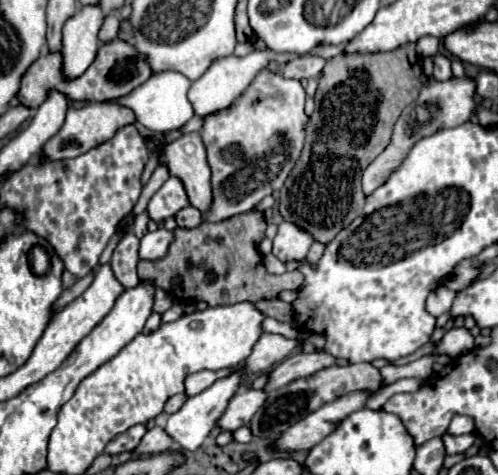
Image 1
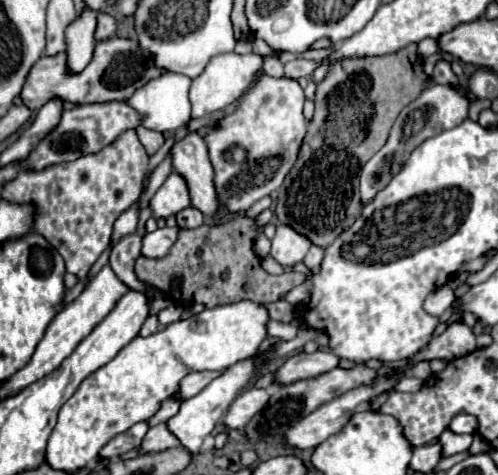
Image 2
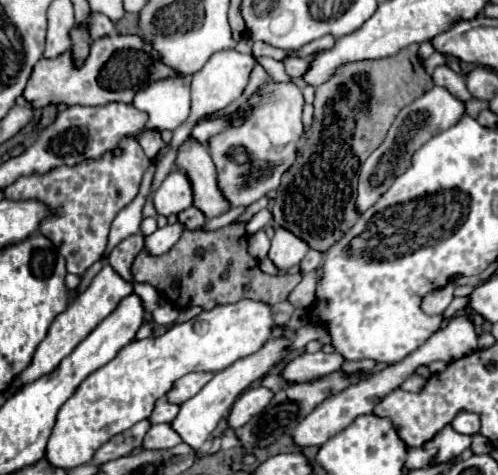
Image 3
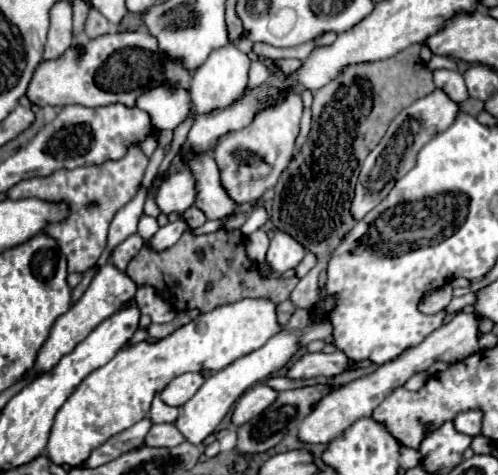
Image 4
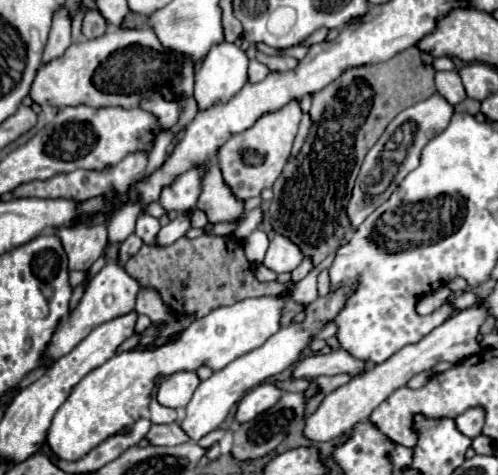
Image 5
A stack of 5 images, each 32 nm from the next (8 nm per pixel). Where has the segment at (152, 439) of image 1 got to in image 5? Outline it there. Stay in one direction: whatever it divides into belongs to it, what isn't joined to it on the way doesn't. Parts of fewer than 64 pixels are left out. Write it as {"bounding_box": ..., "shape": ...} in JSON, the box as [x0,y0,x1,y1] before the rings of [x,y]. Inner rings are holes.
{"bounding_box":[146,422,188,446],"shape":[[[172,422],[172,424],[152,424],[146,440],[152,446],[176,446],[186,442],[188,436],[184,436],[178,422]]]}

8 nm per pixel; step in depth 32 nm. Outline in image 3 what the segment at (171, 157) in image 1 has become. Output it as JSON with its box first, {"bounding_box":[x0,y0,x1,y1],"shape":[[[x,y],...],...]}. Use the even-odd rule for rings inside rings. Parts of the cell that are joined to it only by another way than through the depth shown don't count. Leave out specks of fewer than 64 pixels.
{"bounding_box":[174,136,230,220],"shape":[[[190,136],[186,142],[182,142],[174,164],[188,176],[192,184],[194,206],[204,212],[208,220],[230,210],[230,204],[224,200],[224,196],[220,196],[220,190],[216,188],[216,168],[212,164],[208,148],[200,140]]]}

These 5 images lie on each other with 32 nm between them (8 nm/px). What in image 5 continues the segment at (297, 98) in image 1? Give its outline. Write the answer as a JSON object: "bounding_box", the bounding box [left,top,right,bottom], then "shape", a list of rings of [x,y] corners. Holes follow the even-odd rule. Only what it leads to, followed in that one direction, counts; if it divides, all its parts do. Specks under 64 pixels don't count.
{"bounding_box":[216,100,302,202],"shape":[[[290,100],[276,112],[262,114],[252,128],[230,136],[218,150],[216,160],[222,170],[222,178],[232,194],[246,202],[254,196],[260,196],[264,188],[272,188],[282,168],[290,158],[290,150],[294,144],[294,136],[298,134],[298,124],[302,118],[302,108],[298,100]]]}

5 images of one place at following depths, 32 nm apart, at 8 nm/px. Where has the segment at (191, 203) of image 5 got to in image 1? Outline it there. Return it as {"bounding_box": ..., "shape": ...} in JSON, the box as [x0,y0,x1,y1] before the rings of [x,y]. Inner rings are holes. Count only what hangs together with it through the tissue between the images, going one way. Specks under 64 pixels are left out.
{"bounding_box":[148,176,188,222],"shape":[[[170,176],[164,186],[150,198],[148,202],[148,216],[154,222],[164,222],[166,218],[174,216],[178,210],[182,210],[184,206],[188,206],[188,196],[184,192],[184,186],[180,184],[178,178]]]}

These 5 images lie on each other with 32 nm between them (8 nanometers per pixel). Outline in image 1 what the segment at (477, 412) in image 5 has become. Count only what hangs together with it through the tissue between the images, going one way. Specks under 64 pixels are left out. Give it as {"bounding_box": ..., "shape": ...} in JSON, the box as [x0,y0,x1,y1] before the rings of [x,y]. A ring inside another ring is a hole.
{"bounding_box":[448,416,474,436],"shape":[[[454,416],[450,426],[448,426],[448,434],[452,434],[452,436],[470,434],[472,430],[474,430],[474,422],[470,416]]]}

